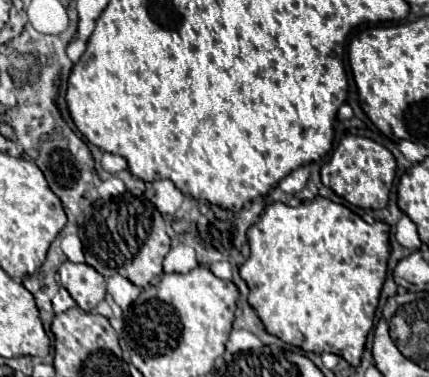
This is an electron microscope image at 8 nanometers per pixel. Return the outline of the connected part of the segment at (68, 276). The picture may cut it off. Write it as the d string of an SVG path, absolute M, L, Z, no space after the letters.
M67 260L59 268L59 276L61 284L85 312L93 312L95 306L105 298L105 278L89 264L75 264Z

